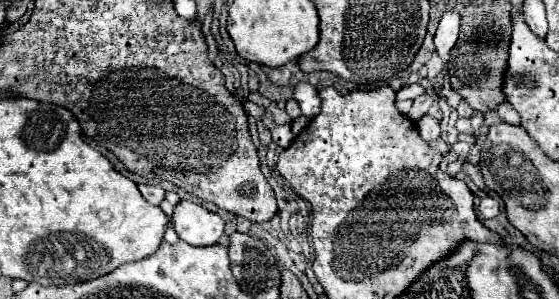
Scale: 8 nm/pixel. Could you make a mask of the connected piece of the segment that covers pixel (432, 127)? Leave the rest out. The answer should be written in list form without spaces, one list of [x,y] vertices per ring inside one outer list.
[[[422,115],[416,125],[418,125],[418,131],[420,131],[420,137],[422,137],[426,143],[432,143],[432,141],[436,141],[436,139],[440,137],[440,123],[438,123],[438,119],[434,119],[434,117]]]

